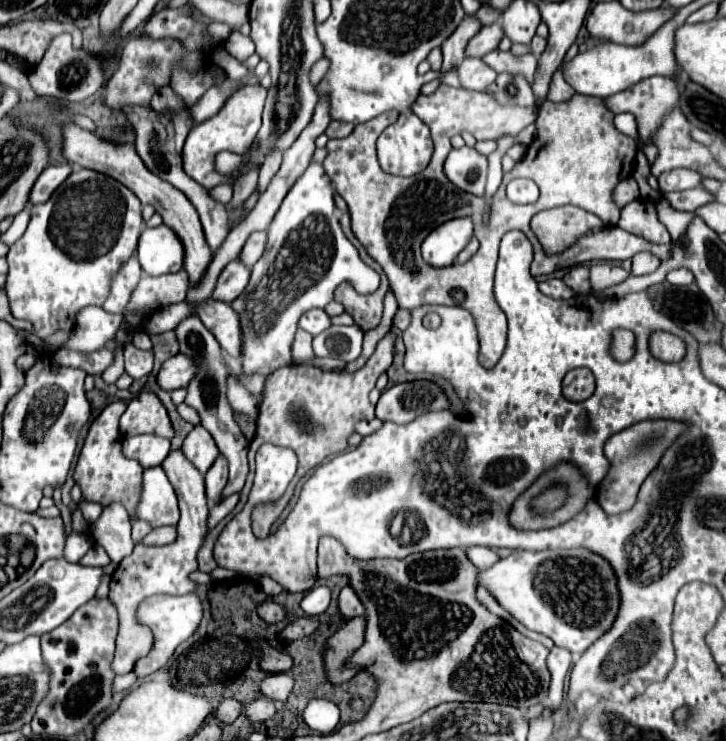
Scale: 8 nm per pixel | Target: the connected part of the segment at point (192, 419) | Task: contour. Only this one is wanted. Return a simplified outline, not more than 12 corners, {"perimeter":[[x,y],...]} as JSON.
{"perimeter":[[180,404],[180,416],[190,424],[200,424],[200,416],[188,404]]}

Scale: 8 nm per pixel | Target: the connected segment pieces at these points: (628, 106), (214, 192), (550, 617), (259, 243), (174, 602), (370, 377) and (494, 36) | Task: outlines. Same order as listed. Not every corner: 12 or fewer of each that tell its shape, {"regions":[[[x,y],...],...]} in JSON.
{"regions":[[[670,76],[642,80],[614,94],[610,112],[636,116],[638,134],[650,142],[668,110],[678,106]],[[226,184],[210,188],[208,194],[216,202],[226,204],[232,198],[232,188]],[[588,548],[516,550],[480,572],[526,628],[584,654],[620,610]],[[266,230],[252,232],[240,252],[254,266],[266,250]],[[198,594],[152,596],[138,608],[156,636],[138,678],[160,670],[198,630]],[[386,334],[356,374],[284,366],[268,376],[254,452],[272,442],[296,452],[296,482],[346,450],[368,394],[390,368]],[[502,24],[482,26],[470,40],[466,54],[482,58],[496,50],[502,38]]]}

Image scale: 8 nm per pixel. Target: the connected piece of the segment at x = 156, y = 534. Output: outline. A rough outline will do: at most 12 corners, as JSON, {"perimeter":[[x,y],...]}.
{"perimeter":[[176,526],[154,528],[142,542],[150,546],[172,544]]}

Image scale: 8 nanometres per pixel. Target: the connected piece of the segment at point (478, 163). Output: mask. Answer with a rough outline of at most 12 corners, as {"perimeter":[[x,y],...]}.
{"perimeter":[[470,146],[452,150],[444,172],[454,186],[484,196],[488,160]]}

